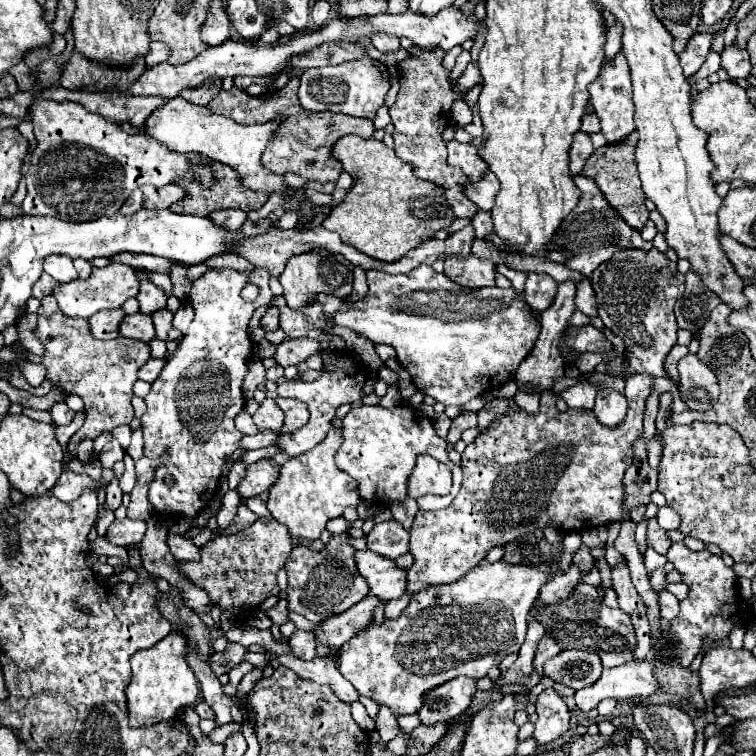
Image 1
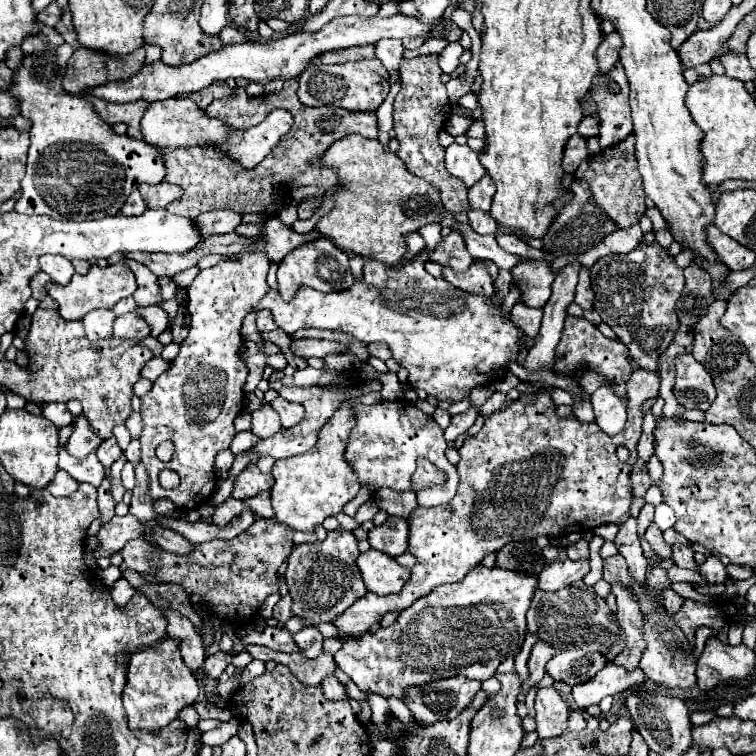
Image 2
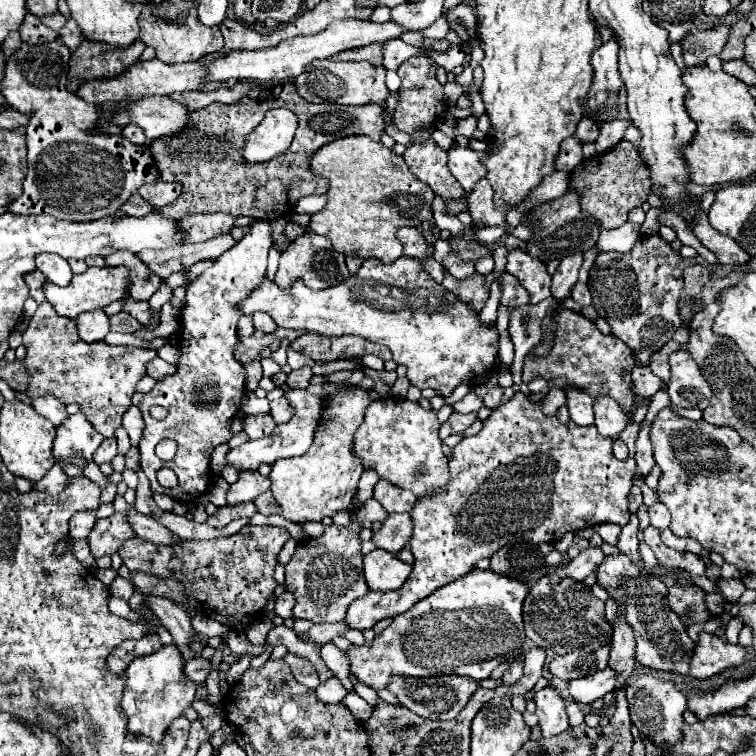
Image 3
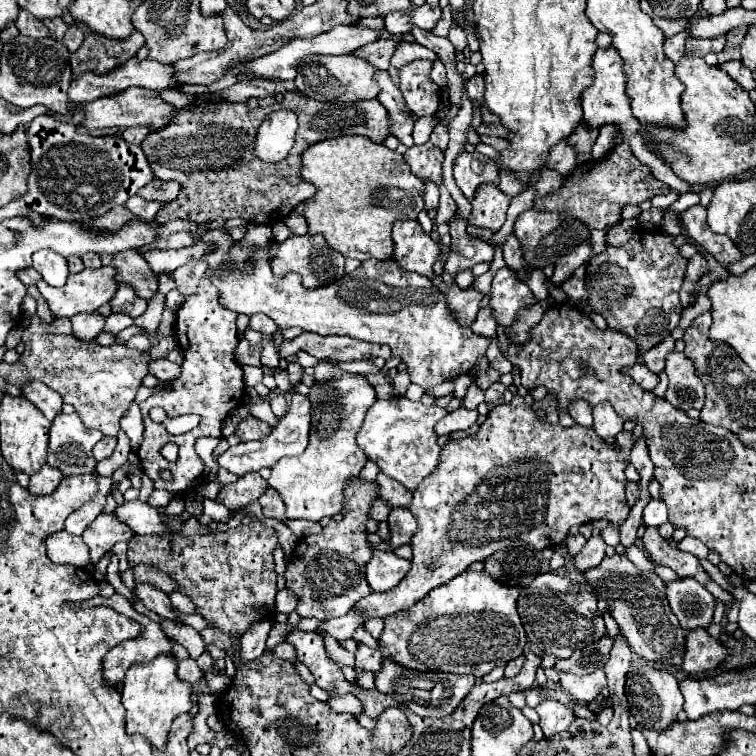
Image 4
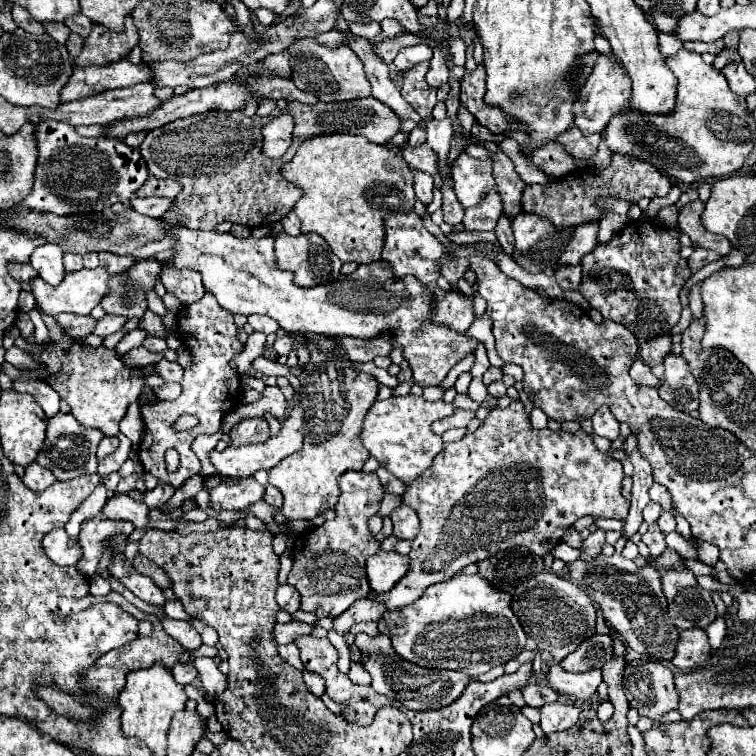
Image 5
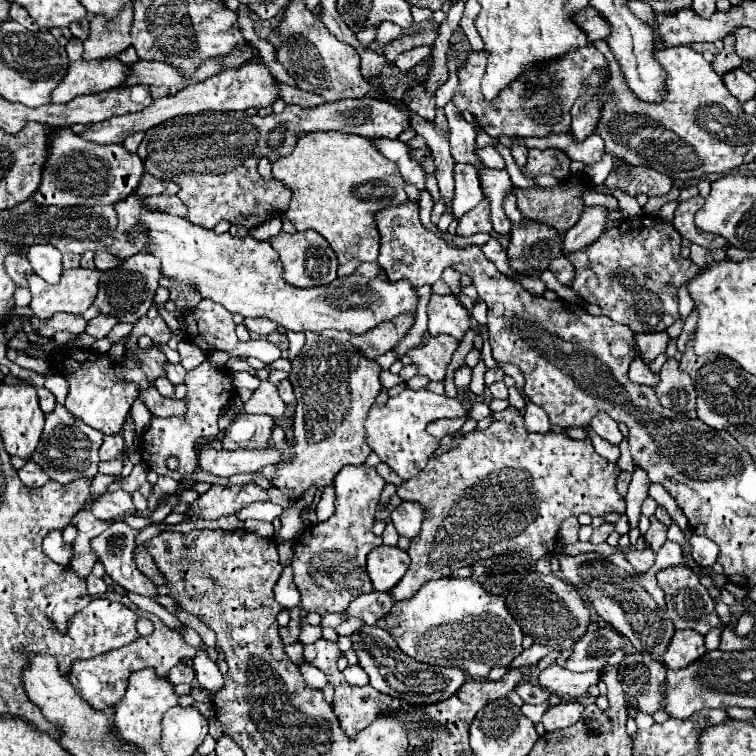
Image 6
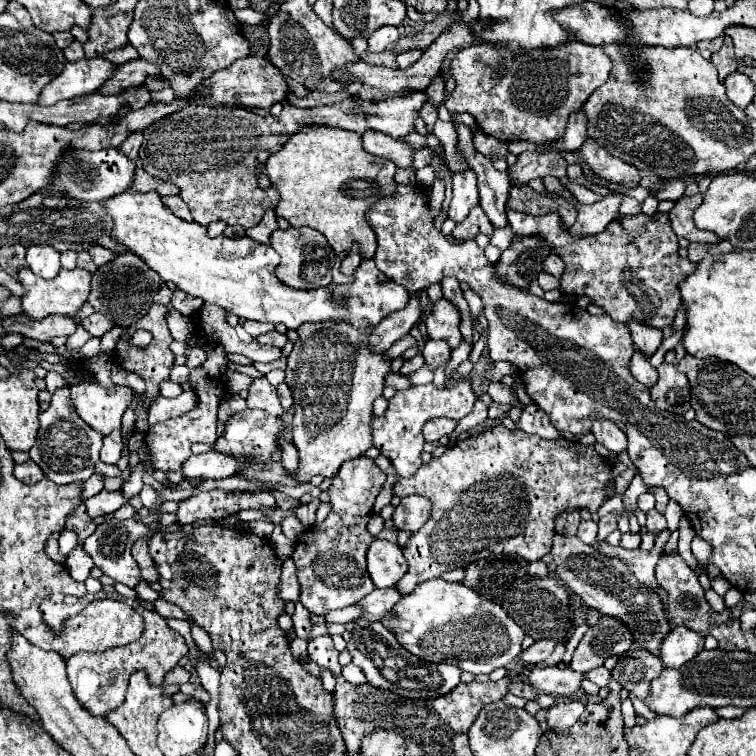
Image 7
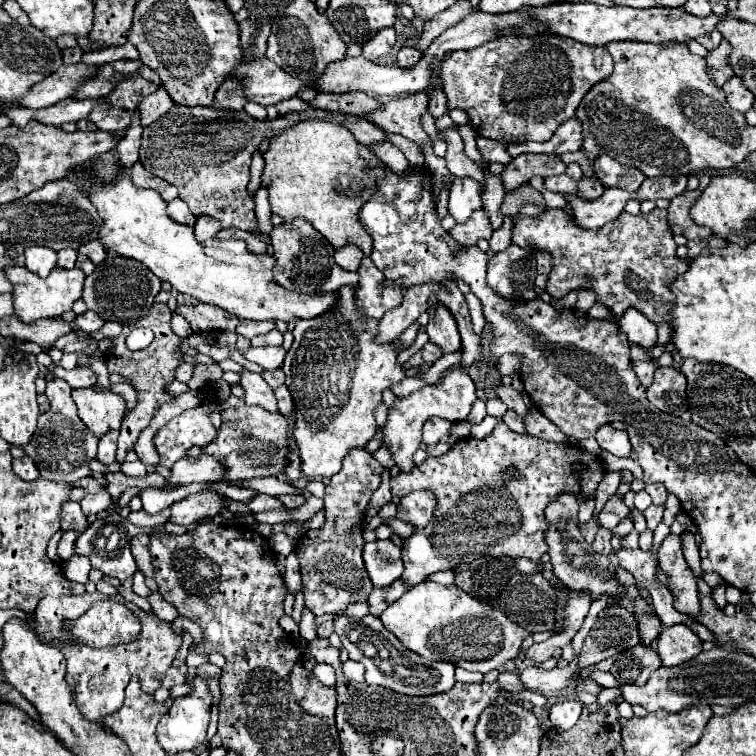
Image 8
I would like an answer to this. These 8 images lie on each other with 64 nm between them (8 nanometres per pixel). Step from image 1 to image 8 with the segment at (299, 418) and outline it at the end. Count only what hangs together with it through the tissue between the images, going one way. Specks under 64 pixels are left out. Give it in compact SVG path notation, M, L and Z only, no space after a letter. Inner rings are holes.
M250 370L240 372L240 386L246 392L246 396L244 396L246 404L260 404L262 408L272 410L272 412L278 410L276 408L276 396L274 396L272 388L264 382L262 374L256 374Z

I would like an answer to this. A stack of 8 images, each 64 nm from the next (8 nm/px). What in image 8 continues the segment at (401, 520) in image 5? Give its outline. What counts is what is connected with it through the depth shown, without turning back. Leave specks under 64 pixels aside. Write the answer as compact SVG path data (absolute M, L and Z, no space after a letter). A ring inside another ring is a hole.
M416 490L400 500L396 516L404 522L414 524L416 528L424 528L430 522L434 508L436 508L436 496L428 490Z

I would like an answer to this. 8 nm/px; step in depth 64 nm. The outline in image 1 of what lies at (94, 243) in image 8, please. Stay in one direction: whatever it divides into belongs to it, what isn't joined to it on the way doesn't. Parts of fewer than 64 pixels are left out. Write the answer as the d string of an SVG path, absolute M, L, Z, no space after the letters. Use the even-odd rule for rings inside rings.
M136 268L136 276L140 280L140 292L136 296L136 300L140 302L140 312L144 314L150 314L154 310L160 310L166 306L166 294L148 280L148 274L146 270L140 270Z

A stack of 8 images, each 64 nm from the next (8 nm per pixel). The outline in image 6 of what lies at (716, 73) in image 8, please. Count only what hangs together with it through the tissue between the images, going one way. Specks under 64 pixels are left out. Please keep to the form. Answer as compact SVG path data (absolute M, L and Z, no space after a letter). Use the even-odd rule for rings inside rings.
M728 34L728 36L724 38L724 50L722 50L720 54L716 54L712 66L714 66L714 70L716 70L720 76L724 76L726 72L730 72L730 70L734 70L734 68L740 66L740 58L738 58L736 52L734 52L734 36L732 36L732 34Z

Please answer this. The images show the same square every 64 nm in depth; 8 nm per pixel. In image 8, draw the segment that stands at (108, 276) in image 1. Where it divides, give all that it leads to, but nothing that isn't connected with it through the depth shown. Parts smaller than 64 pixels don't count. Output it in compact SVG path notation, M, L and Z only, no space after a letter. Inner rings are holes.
M24 266L16 268L4 268L4 276L12 282L12 302L14 302L14 314L22 322L34 322L40 318L58 318L62 312L72 308L72 302L82 296L82 284L84 284L84 272L78 268L64 270L64 268L54 268L48 278L40 278L32 272L28 272Z

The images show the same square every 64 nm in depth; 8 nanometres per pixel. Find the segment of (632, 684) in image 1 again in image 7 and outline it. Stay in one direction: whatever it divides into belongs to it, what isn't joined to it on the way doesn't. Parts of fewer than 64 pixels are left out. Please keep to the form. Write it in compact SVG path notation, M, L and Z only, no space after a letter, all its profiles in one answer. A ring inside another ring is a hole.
M570 666L566 668L532 668L526 672L526 680L530 686L544 694L552 696L572 696L580 690L580 680L584 676L574 672Z

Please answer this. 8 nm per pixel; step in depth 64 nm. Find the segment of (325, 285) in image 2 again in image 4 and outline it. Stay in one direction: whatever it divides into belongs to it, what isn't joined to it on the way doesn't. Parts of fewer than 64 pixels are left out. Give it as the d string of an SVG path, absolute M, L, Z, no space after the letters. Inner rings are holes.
M320 234L290 236L288 240L280 242L280 248L272 260L272 272L276 276L282 276L286 272L298 272L302 276L302 286L318 288L322 284L328 284L328 282L344 276L344 256L340 256L340 252L336 252L336 250L330 250L326 240Z

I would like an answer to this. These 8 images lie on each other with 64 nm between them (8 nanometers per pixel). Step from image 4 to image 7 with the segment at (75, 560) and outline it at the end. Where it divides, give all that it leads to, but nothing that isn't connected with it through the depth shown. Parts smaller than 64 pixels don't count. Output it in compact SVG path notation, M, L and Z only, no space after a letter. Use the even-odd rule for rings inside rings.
M54 532L50 538L48 538L48 542L46 542L46 554L54 560L54 562L58 562L58 564L64 564L64 556L58 552L58 532Z

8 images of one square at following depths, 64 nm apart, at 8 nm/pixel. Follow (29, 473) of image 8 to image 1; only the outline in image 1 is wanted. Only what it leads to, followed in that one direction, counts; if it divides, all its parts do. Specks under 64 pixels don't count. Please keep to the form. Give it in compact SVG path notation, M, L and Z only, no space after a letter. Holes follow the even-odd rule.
M64 470L62 476L58 478L58 482L54 484L54 488L50 490L56 498L64 500L64 502L72 502L76 500L76 496L80 496L80 492L84 488L92 488L92 490L98 490L100 484L92 482L88 476L84 474L74 474L70 470Z

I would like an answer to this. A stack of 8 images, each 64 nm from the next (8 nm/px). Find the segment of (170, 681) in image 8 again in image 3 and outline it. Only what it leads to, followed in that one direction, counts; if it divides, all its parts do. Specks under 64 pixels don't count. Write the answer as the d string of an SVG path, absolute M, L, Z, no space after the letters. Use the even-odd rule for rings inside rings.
M192 658L184 662L184 676L196 684L202 684L210 672L210 660Z

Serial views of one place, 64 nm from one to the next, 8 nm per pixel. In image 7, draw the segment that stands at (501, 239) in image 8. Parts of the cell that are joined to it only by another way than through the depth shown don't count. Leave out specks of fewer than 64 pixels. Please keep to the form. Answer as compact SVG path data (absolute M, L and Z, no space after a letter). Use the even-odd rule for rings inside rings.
M510 226L494 230L494 234L490 236L490 244L496 246L496 248L500 248L500 250L506 250L506 248L512 244L512 236L508 236L508 228L510 228Z

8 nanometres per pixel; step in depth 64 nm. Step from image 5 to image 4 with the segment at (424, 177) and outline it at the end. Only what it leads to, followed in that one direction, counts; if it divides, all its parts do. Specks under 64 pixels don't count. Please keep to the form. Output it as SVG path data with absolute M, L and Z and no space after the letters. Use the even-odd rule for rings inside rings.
M424 180L424 204L426 204L426 210L436 210L438 208L438 198L440 198L440 192L438 192L438 186Z

